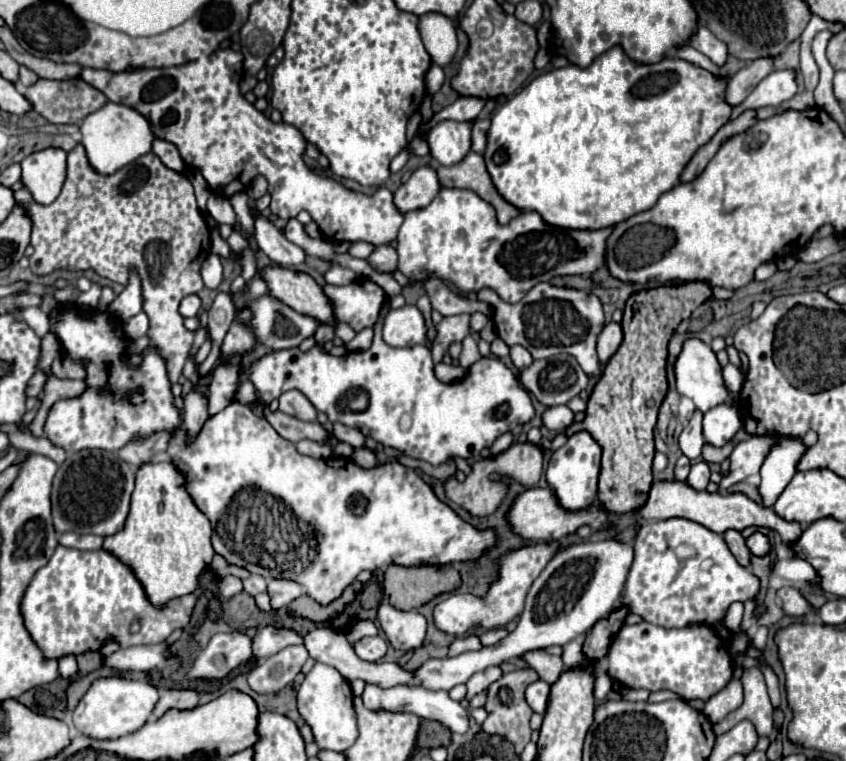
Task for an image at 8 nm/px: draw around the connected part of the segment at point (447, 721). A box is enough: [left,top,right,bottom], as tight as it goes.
[362,684,470,734]

